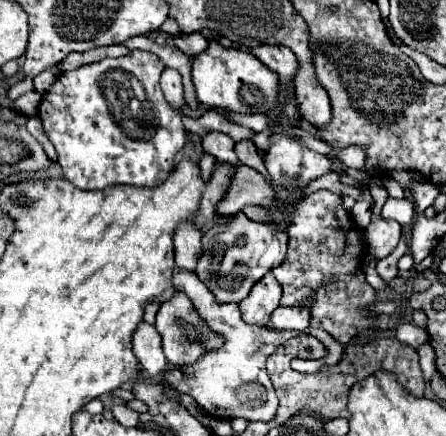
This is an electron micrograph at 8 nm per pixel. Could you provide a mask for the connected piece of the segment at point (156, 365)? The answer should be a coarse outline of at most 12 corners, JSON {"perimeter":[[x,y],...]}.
{"perimeter":[[142,321],[132,335],[132,351],[154,377],[168,369],[160,335]]}

